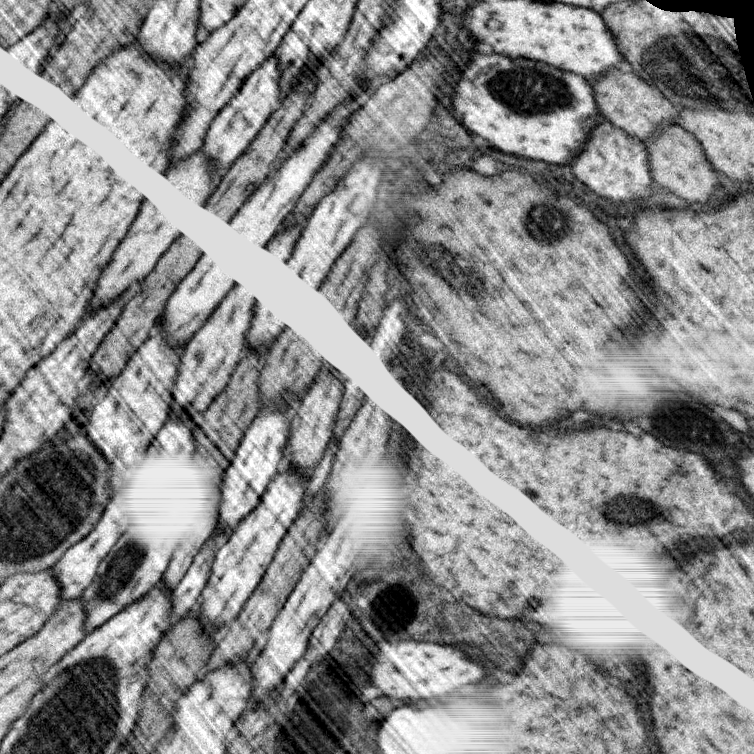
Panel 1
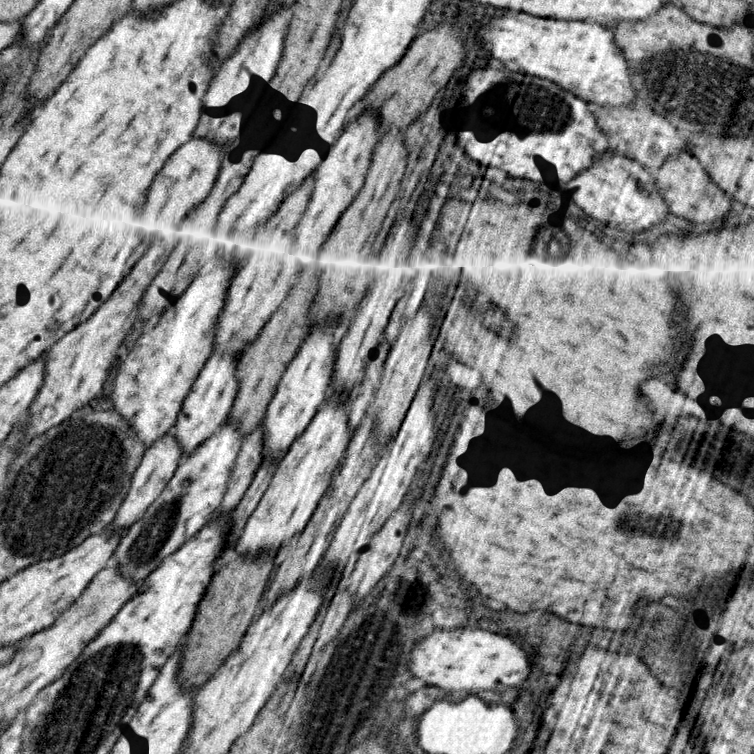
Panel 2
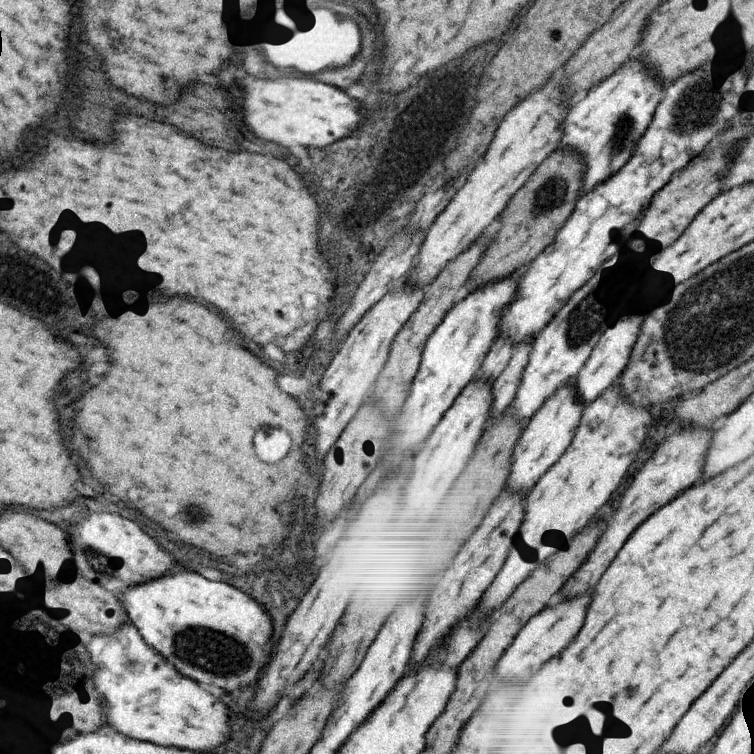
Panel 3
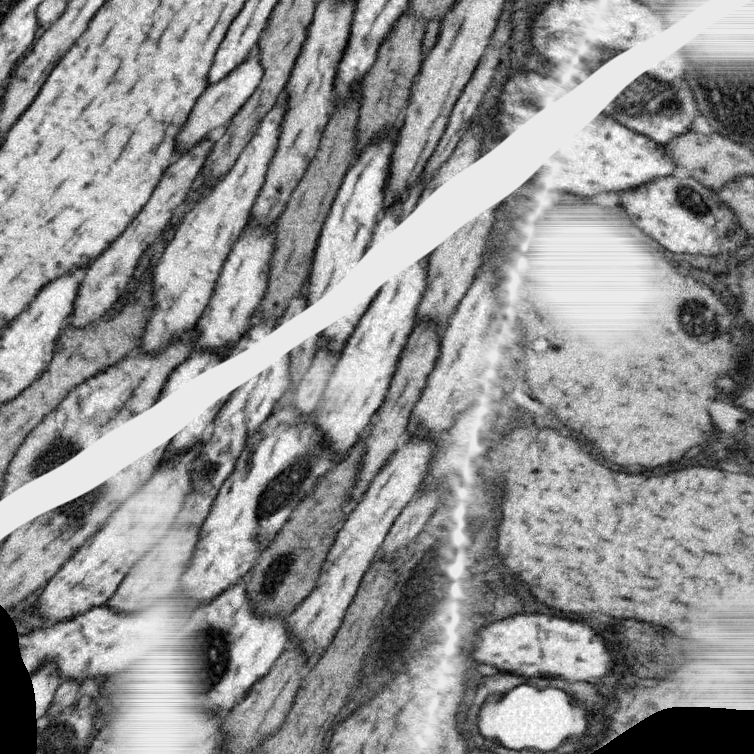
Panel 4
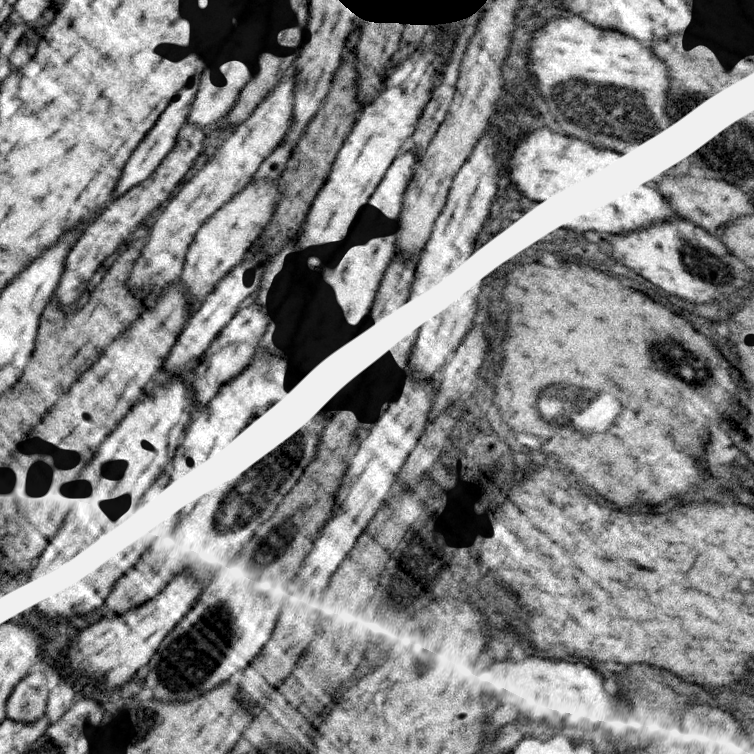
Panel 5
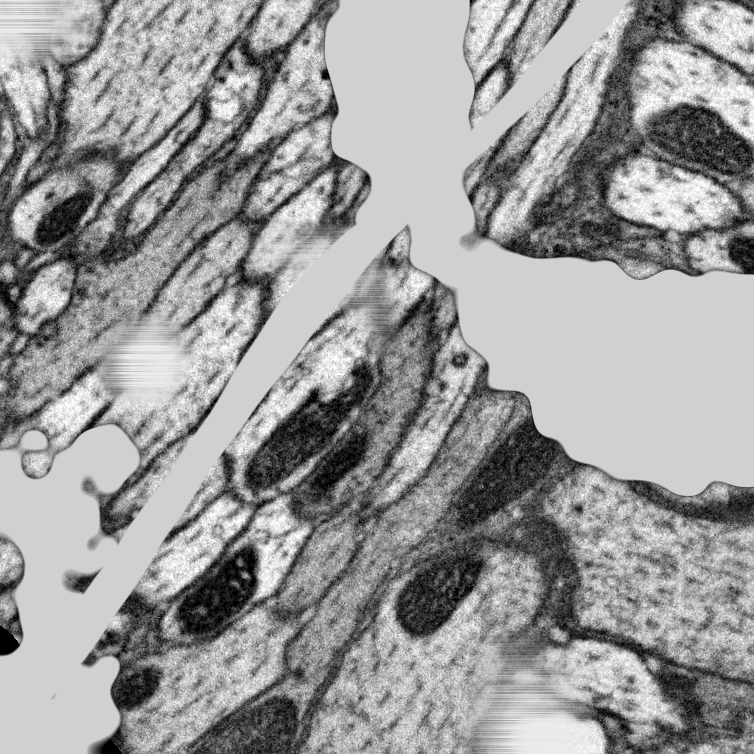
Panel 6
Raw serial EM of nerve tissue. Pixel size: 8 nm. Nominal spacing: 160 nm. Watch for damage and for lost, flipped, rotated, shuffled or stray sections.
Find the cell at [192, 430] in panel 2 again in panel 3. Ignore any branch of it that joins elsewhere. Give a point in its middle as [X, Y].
[544, 433]

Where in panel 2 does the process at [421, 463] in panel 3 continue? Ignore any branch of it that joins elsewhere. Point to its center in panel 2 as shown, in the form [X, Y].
[305, 389]

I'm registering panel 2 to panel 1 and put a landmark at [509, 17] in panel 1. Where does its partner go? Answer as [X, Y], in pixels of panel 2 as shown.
[489, 31]

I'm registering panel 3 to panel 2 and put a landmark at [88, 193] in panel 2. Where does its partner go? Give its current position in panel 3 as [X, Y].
[662, 600]

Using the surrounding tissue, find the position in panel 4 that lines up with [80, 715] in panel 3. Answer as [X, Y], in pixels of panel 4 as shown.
[656, 10]

